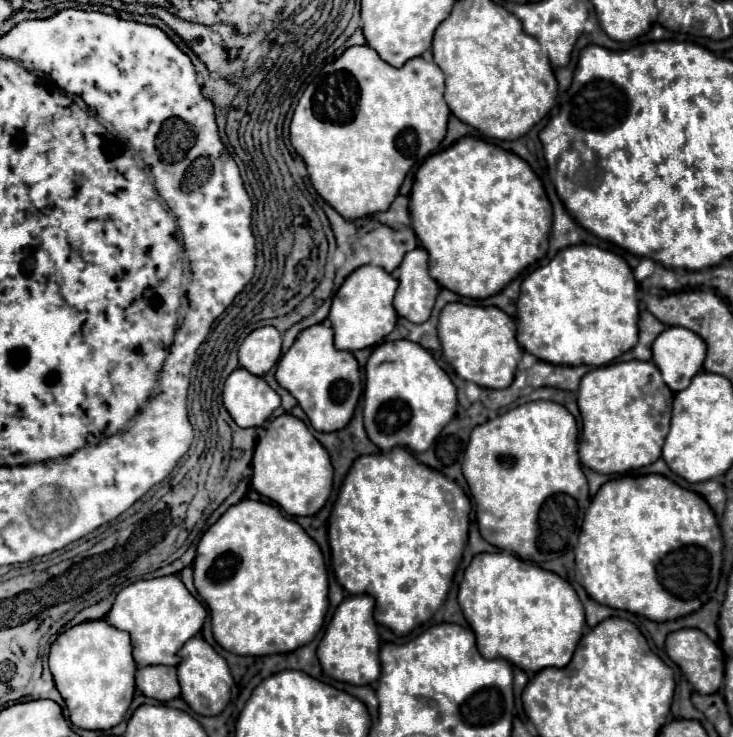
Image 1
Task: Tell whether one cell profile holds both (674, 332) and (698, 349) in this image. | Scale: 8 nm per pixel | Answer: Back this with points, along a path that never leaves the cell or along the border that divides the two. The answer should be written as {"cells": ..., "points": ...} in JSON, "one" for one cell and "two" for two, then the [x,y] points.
{"cells":"one","points":[[689,339]]}

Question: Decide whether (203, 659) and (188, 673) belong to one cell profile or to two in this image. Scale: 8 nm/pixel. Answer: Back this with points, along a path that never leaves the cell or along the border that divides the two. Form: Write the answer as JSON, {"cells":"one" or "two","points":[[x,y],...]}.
{"cells":"one","points":[[184,670]]}

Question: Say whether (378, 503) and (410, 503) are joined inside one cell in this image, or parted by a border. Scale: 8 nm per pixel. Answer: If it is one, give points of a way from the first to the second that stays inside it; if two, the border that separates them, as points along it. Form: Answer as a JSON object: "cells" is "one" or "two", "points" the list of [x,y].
{"cells":"one","points":[[395,501]]}

